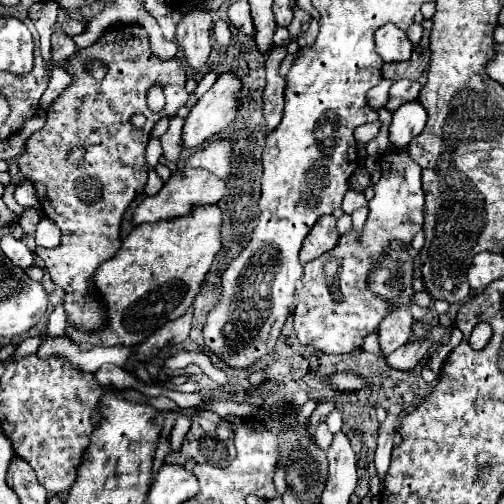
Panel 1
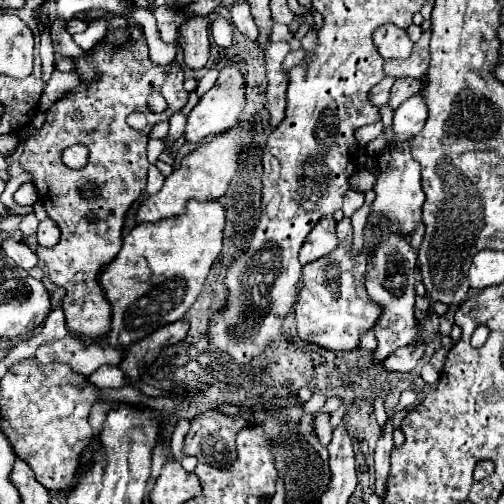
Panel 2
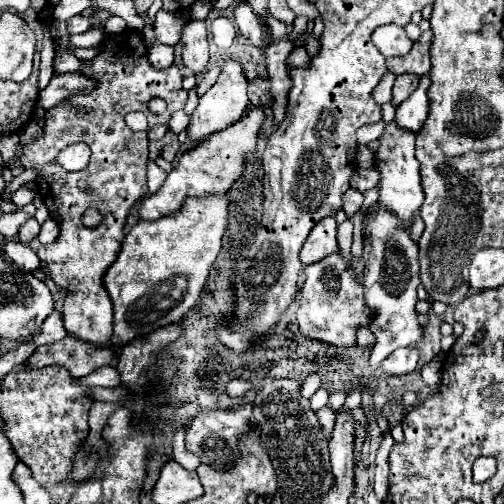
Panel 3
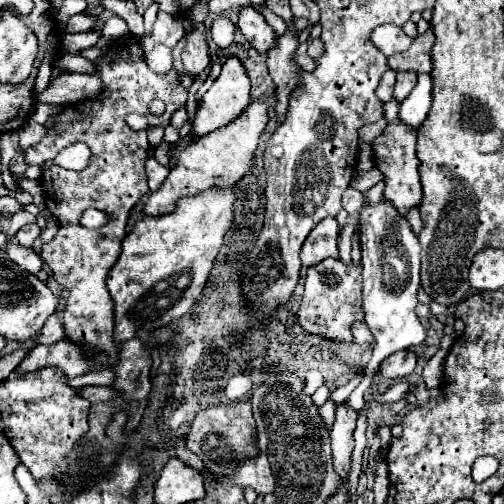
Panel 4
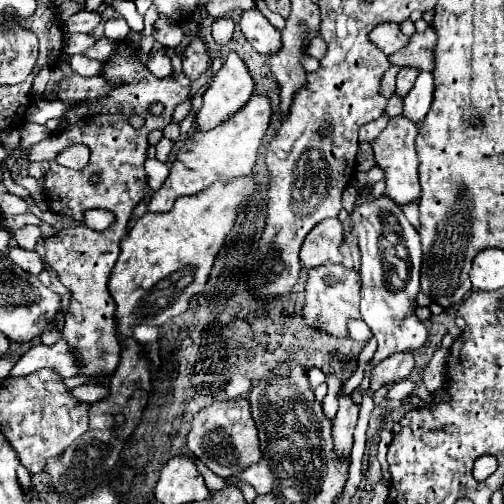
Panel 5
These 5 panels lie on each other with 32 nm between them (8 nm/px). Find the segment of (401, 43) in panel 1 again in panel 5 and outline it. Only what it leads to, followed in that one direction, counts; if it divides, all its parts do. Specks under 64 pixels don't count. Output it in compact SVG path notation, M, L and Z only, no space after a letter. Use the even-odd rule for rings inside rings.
M384 22L384 24L378 24L372 32L370 32L370 40L386 54L394 54L398 52L400 48L406 48L408 46L408 36L402 34L400 26L398 24L392 24L392 22Z

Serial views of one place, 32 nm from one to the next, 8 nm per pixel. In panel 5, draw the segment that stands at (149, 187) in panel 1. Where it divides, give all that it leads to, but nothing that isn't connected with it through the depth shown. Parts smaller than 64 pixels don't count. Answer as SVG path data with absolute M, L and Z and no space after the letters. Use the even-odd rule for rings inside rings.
M148 158L146 160L146 174L148 174L148 186L152 190L158 190L164 184L164 180L168 178L168 166L158 162L156 158Z

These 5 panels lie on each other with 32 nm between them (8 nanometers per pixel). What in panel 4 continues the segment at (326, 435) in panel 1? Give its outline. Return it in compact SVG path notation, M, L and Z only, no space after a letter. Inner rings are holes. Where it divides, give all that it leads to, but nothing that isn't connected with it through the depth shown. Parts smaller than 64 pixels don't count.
M328 400L328 402L318 410L318 414L320 414L322 422L324 422L324 424L328 426L328 430L330 430L330 426L334 424L334 416L336 416L336 406L334 406L334 402Z

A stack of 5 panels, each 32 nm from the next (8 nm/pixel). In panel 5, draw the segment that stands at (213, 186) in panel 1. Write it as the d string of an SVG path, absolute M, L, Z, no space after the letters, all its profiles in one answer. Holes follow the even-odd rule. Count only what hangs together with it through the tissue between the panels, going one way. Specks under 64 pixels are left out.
M254 94L248 100L248 104L240 112L236 112L230 120L226 120L224 124L220 124L208 132L194 130L190 138L182 140L178 156L172 162L170 176L166 178L162 188L150 196L148 212L168 212L168 210L172 210L176 198L180 198L180 196L198 194L198 192L206 190L210 184L214 184L216 180L228 182L238 176L250 174L254 168L254 162L256 162L260 140L262 140L268 124L270 124L268 96Z

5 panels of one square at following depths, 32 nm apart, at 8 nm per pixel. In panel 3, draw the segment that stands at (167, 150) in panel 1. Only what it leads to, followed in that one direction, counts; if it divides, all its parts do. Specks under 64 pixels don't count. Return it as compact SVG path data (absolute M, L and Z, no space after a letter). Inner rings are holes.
M184 110L174 112L174 114L172 114L172 118L170 118L170 122L168 122L170 132L178 136L178 134L180 134L180 132L182 132L182 130L188 126L188 120L190 120L190 118L188 118L188 114L186 114Z

